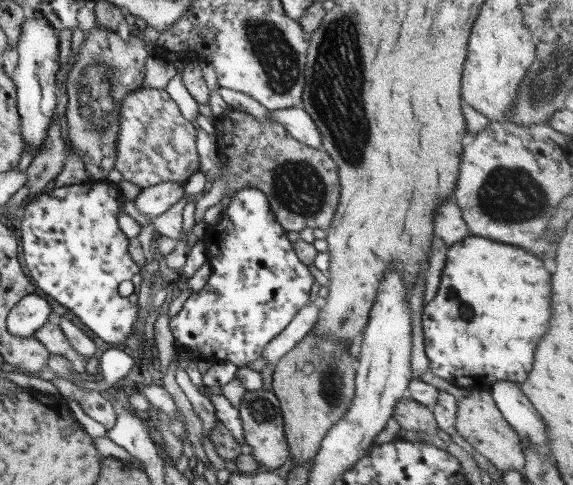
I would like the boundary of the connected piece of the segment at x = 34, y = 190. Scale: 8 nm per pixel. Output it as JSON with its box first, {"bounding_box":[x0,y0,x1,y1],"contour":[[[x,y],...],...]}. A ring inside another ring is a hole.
{"bounding_box":[25,108,67,198],"contour":[[[54,108],[52,123],[48,125],[46,138],[25,170],[25,177],[28,179],[26,180],[28,198],[38,196],[50,187],[63,167],[67,155],[65,152],[66,146],[64,140],[60,138],[60,124]]]}

